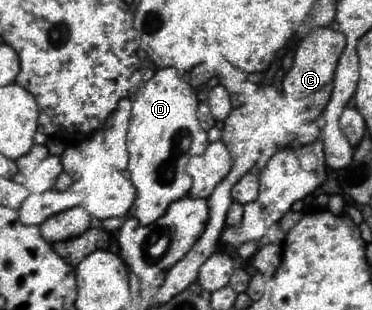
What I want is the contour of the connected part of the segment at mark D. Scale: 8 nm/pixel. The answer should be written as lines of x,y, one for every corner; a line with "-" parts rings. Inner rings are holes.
174,68
158,70
132,102
128,128
128,170
130,180
138,190
138,198
130,208
130,216
140,224
156,222
174,200
190,192
192,178
184,170
186,162
190,156
202,154
208,148
208,136
198,122
196,108
198,98
194,88
184,82

